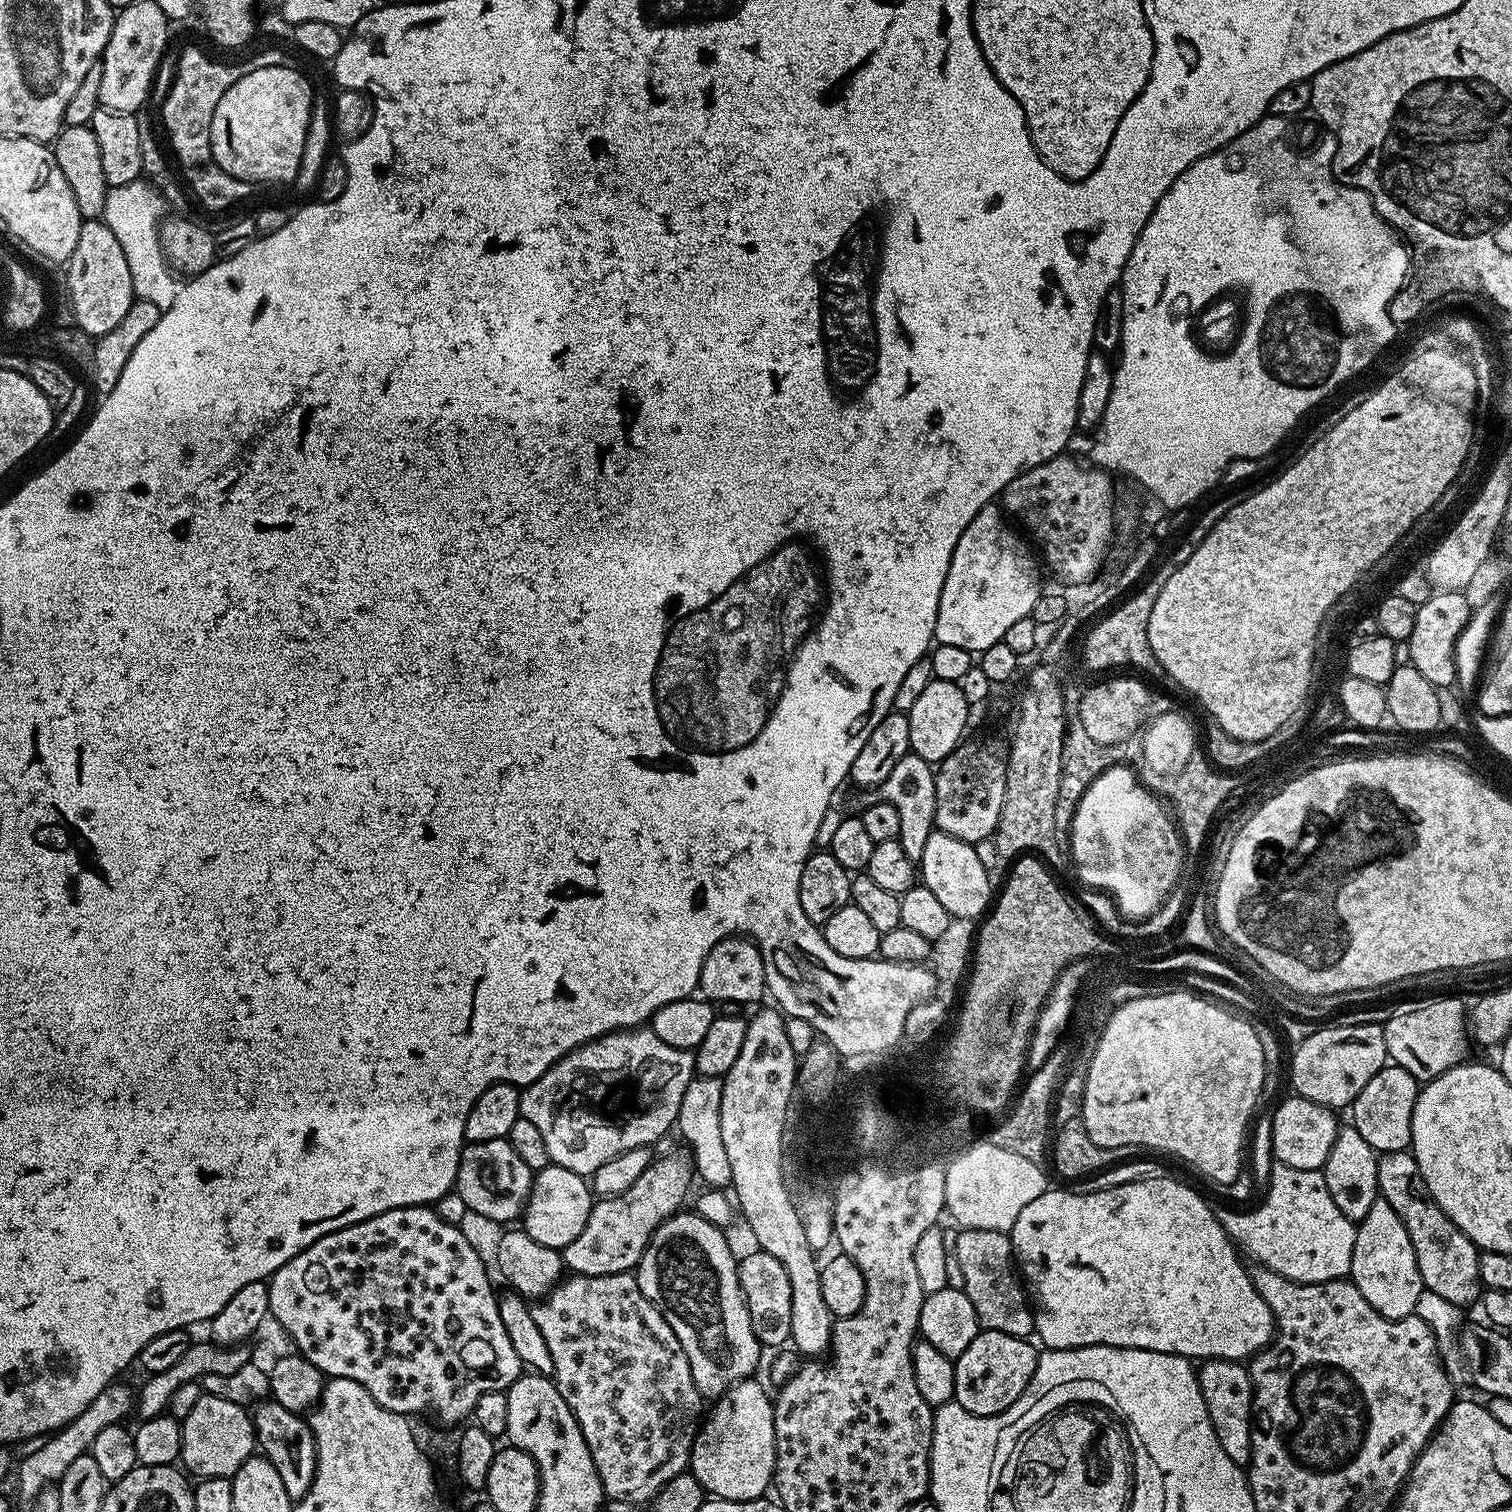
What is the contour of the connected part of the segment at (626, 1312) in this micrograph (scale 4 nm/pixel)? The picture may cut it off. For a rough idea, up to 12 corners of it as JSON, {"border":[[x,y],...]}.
{"border":[[632,1272],[530,1311],[605,1497],[688,1468],[702,1397]]}

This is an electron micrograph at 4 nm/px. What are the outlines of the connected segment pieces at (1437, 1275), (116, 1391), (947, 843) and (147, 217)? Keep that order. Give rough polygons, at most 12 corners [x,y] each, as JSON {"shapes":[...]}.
{"shapes":[[[1411,1151],[1379,1157],[1379,1195],[1410,1234],[1425,1289],[1482,1295],[1480,1252],[1438,1206]],[[109,1384],[38,1454],[19,1461],[25,1502],[55,1485],[106,1426],[121,1423],[133,1389]],[[934,830],[918,861],[949,917],[975,921],[993,877],[973,845]],[[109,188],[104,224],[133,293],[162,310],[182,287],[164,254],[163,192]]]}

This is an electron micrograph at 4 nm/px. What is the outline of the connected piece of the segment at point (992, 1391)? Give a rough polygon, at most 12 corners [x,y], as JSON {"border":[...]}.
{"border":[[981,1330],[955,1357],[956,1395],[997,1416],[1036,1369],[1027,1339]]}

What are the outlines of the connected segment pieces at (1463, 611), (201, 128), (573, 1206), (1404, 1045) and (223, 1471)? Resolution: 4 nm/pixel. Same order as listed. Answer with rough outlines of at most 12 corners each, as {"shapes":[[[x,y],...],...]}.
{"shapes":[[[1463,591],[1416,605],[1408,663],[1437,690],[1456,684],[1455,644],[1474,609]],[[196,48],[162,118],[185,169],[212,160],[214,110],[245,71]],[[550,1162],[533,1175],[522,1230],[562,1250],[582,1234],[594,1193]],[[1459,995],[1382,1024],[1388,1060],[1420,1082],[1469,1059]],[[200,1395],[179,1463],[231,1478],[258,1448],[244,1404]]]}

